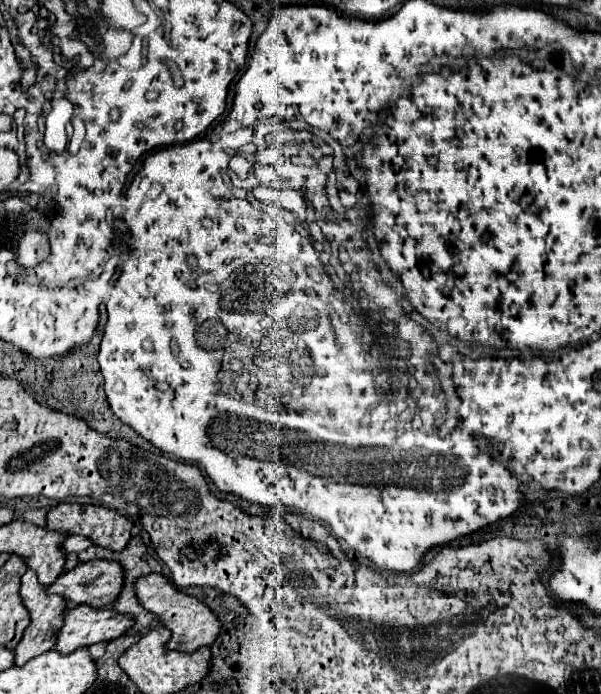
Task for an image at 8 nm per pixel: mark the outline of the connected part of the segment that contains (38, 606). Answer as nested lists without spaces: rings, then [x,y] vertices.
[[[27,569],[27,573],[21,577],[21,597],[23,597],[23,603],[27,603],[27,609],[31,613],[31,625],[27,627],[19,645],[15,647],[15,653],[17,653],[15,665],[19,667],[25,665],[29,659],[43,655],[55,647],[55,641],[63,627],[63,613],[67,611],[67,601],[61,595],[49,593],[47,587],[37,581],[37,573],[33,569]]]

